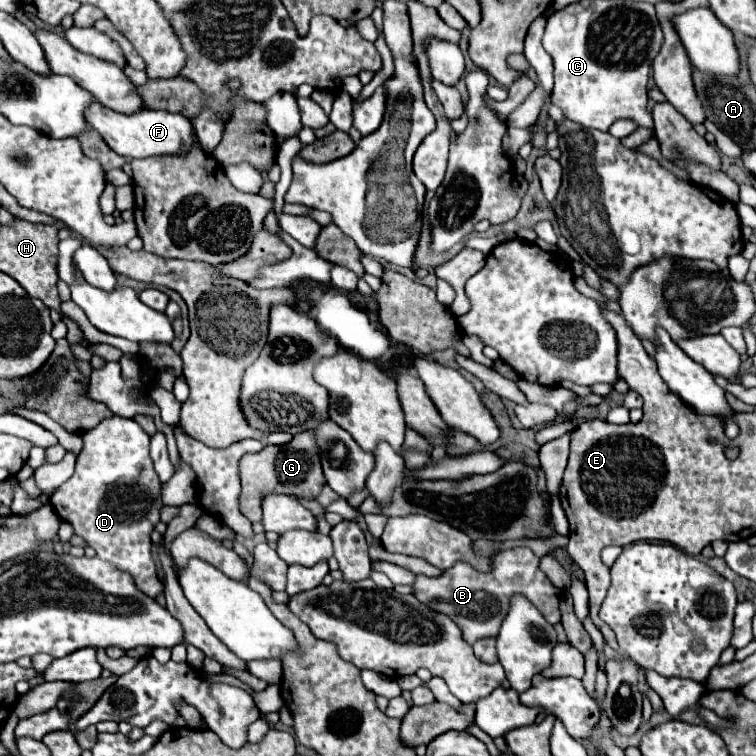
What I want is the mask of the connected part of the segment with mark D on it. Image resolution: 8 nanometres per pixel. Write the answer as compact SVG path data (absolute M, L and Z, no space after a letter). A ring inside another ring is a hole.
M107 418L83 434L83 452L75 474L49 498L61 520L69 522L77 536L91 546L101 560L115 564L133 576L137 588L155 598L163 592L151 556L151 530L159 522L161 482L149 456L149 436L127 418Z

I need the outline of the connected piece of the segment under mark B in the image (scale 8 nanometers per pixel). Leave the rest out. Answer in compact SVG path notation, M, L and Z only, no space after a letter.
M511 548L499 552L493 560L493 570L487 574L477 572L467 562L457 562L453 568L445 570L439 578L417 576L413 588L419 602L451 616L451 620L455 620L463 630L463 638L469 644L475 644L479 638L499 634L499 628L509 612L509 602L513 594L525 596L545 616L549 624L561 622L559 614L561 590L555 588L551 580L541 572L539 558L529 548Z

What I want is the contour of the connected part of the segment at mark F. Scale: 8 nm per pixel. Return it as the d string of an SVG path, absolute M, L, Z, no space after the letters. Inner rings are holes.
M95 102L87 112L83 114L87 124L95 128L107 146L115 150L117 154L125 158L149 158L149 156L163 156L163 154L181 154L191 148L193 142L193 126L191 120L179 114L163 112L163 110L149 110L141 108L141 112L133 114L121 114L111 108L105 108L103 104Z

